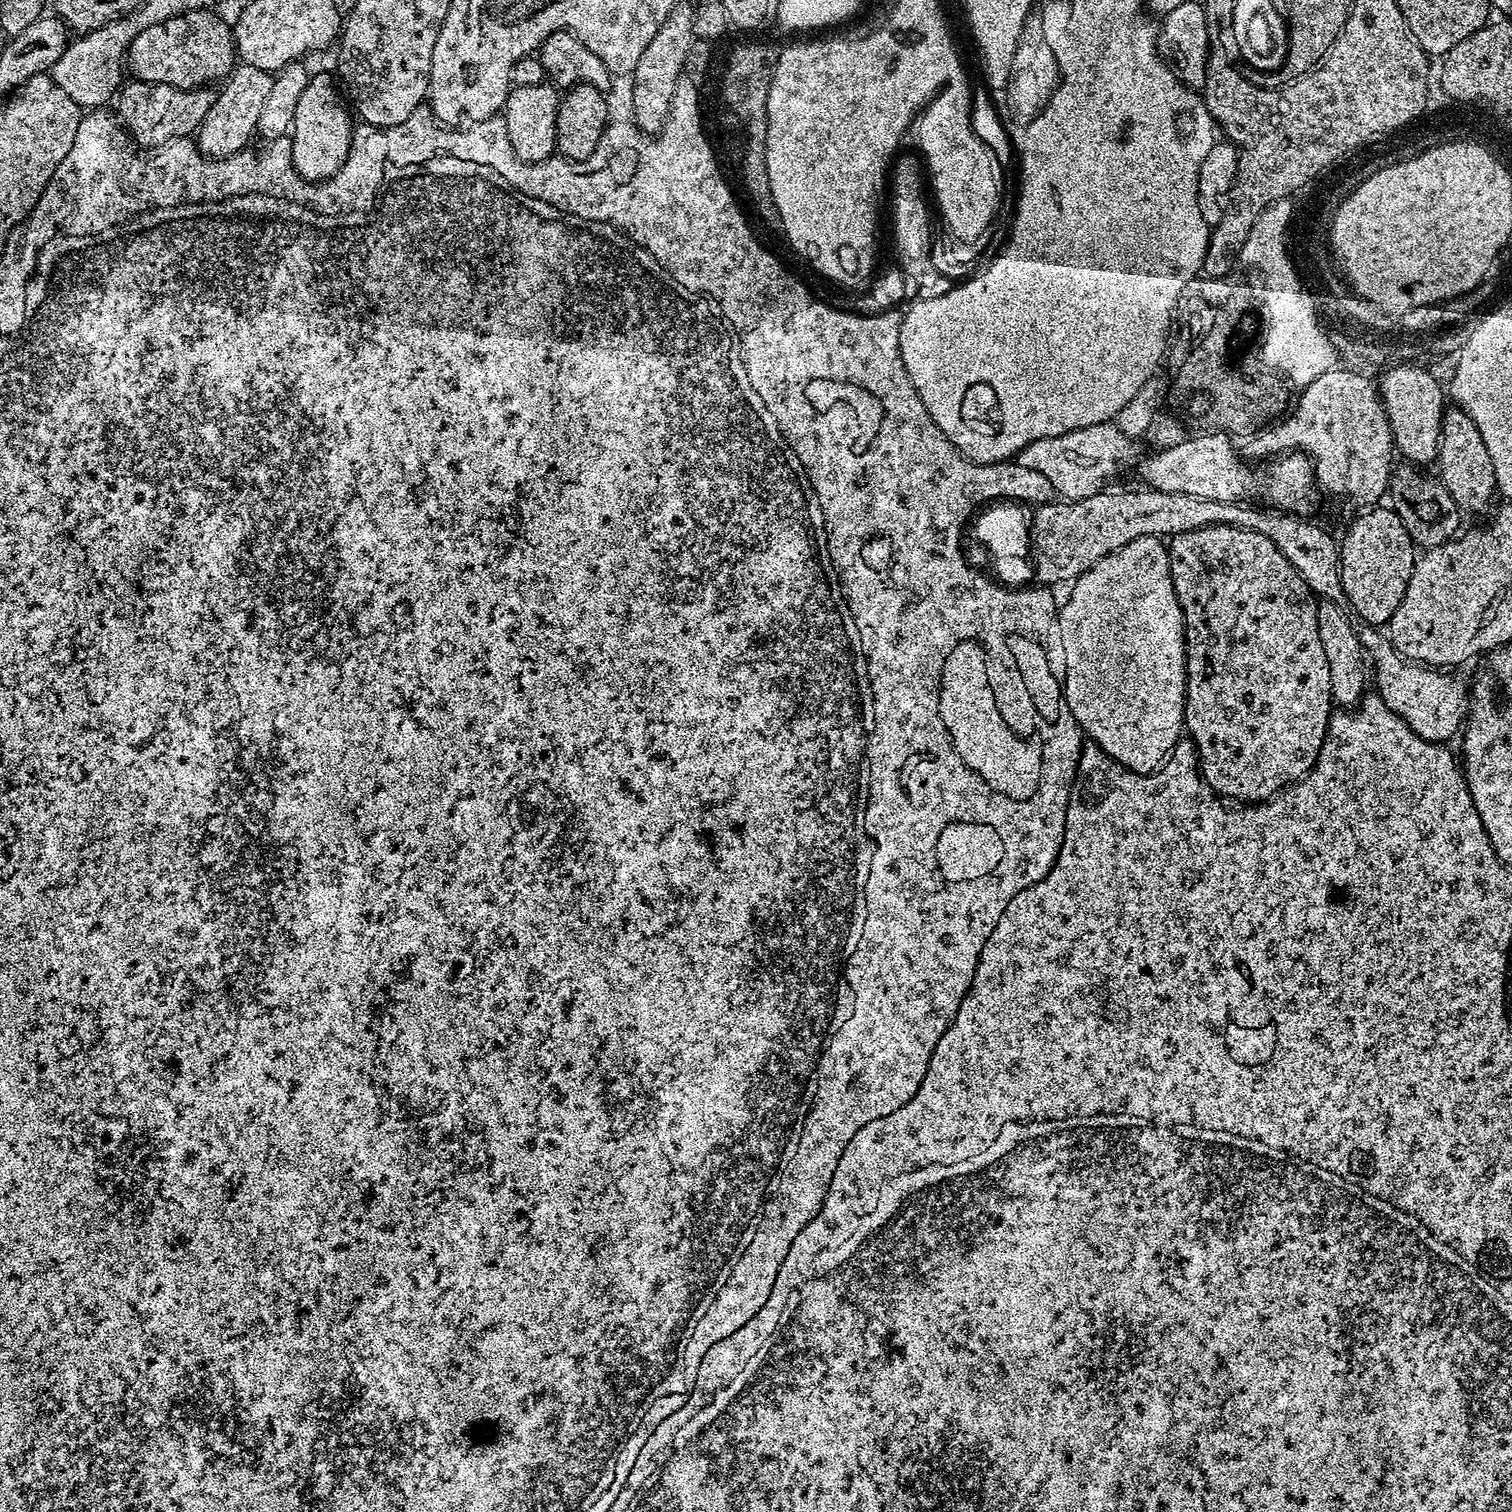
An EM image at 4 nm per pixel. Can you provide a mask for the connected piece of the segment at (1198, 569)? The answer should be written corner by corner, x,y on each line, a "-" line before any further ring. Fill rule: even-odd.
1227,523
1206,524
1198,530
1171,537
1166,547
1170,562
1170,578
1178,606
1182,606
1184,619
1184,670
1188,673
1188,681
1184,684
1184,727
1192,745
1196,747
1200,775
1213,792
1229,801
1267,802
1277,792
1308,775
1308,771
1316,764
1316,755
1326,738
1328,720
1334,711
1330,664
1326,662
1326,652
1322,650
1322,638
1318,638
1317,601
1310,598
1303,577
1296,572
1289,557
1284,556
1277,541
1271,540
1264,533
1255,532
1252,528
1237,528

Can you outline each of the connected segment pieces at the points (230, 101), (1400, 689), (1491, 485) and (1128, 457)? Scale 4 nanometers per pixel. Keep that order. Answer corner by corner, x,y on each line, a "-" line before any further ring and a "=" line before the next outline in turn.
243,62
237,63
232,75
223,81
222,87
216,92
216,101
198,129
198,147
205,157
223,158
234,156
245,151
257,135
258,117
262,114
262,105
270,98
270,90
274,86
274,75
266,70
258,70
258,66
250,66
=
1364,626
1358,632
1361,645
1372,660
1376,663
1376,688
1380,701
1382,701
1389,710
1396,716
1400,716
1410,726
1410,730
1414,730
1416,734
1427,740
1435,740
1437,742
1451,741
1451,736
1461,731
1462,725
1465,723
1466,717
1470,711
1470,692
1453,673
1448,670
1441,670
1431,666
1418,664
1410,660
1404,659
1400,651
1392,645
1392,641
1379,627
=
1458,406
1449,407
1442,418
1439,464
1438,478
1444,483
1446,490
1450,490
1450,498
1454,498
1461,513
1473,512
1474,515
1480,516
1493,507
1492,499
1497,499
1498,489
1490,450
1486,450
1486,442
1482,442
1478,426
1474,426
1468,413
1463,412
=
1115,423
1095,424
1082,430
1070,430
1066,434
1058,434
1054,438
1038,438
1030,442
1015,456
1015,463
1026,466
1026,470
1038,470
1046,482
1050,482
1053,493
1065,501
1090,498
1094,494
1105,491
1108,484
1119,472
1135,465
1137,441
1133,437
1122,434

